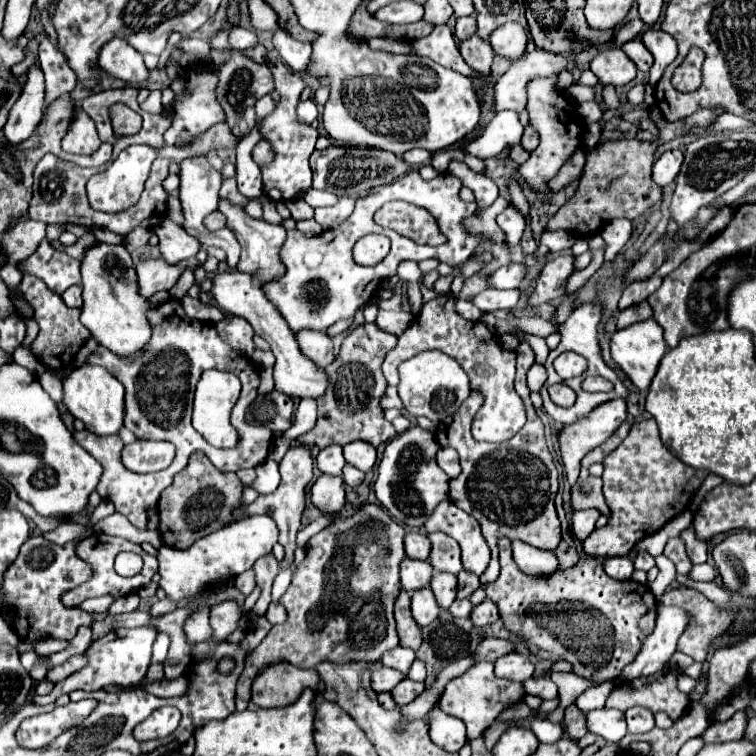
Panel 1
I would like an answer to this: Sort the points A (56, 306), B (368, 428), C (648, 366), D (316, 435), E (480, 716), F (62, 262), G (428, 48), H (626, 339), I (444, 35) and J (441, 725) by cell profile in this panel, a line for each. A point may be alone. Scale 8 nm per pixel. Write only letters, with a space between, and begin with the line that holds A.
A
B D
C H
E
F
G I
J

